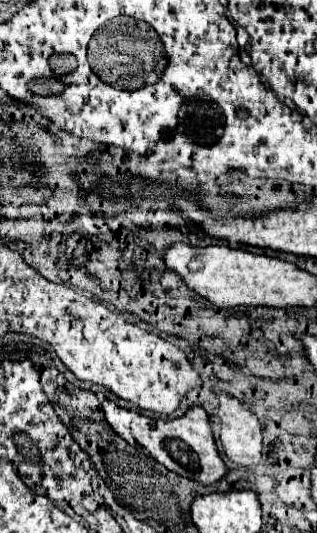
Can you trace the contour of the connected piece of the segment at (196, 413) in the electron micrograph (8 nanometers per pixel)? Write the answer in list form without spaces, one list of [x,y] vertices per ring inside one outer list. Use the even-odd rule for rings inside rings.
[[[110,400],[102,402],[102,410],[106,414],[108,424],[114,428],[114,432],[120,438],[124,438],[130,446],[144,448],[144,452],[148,456],[152,456],[156,462],[164,464],[168,470],[176,472],[178,476],[190,478],[190,480],[196,480],[196,482],[208,486],[228,474],[228,468],[216,450],[210,420],[208,420],[208,414],[204,412],[204,408],[192,406],[182,418],[174,418],[174,420],[166,420],[166,422],[152,420],[138,412],[120,408]]]

